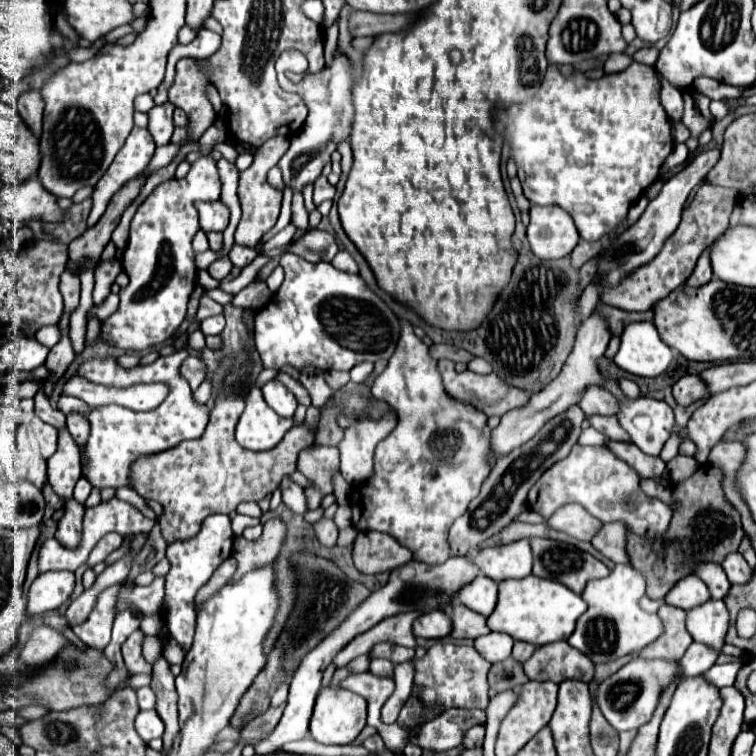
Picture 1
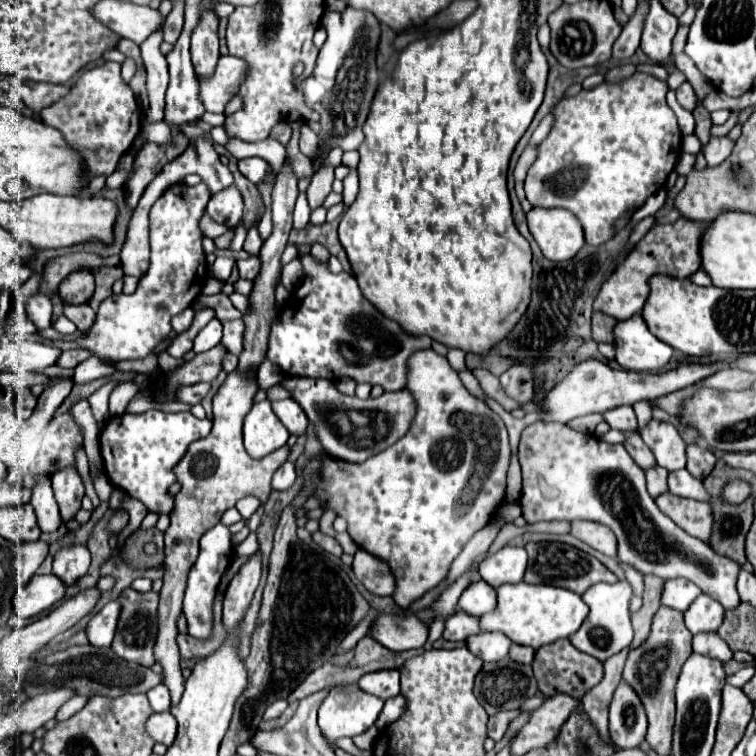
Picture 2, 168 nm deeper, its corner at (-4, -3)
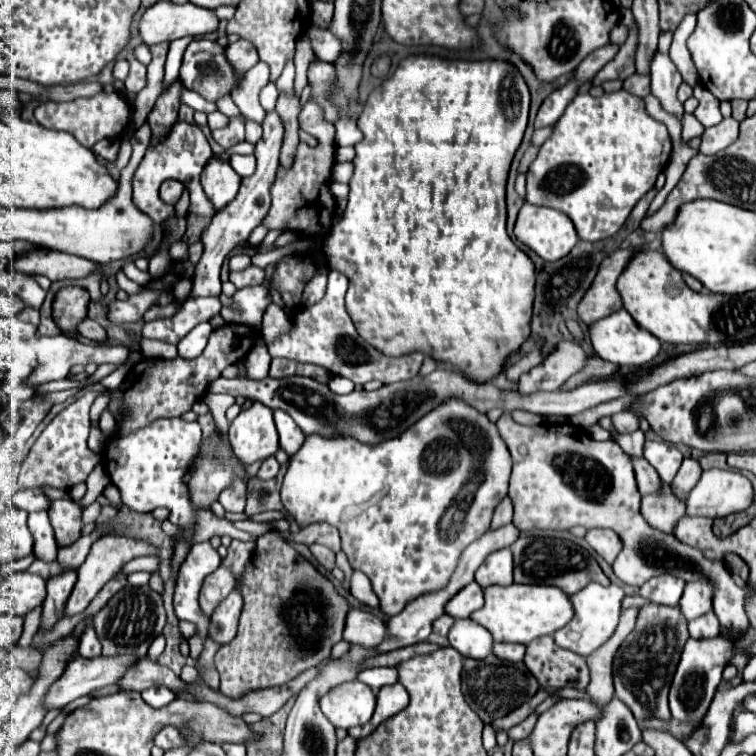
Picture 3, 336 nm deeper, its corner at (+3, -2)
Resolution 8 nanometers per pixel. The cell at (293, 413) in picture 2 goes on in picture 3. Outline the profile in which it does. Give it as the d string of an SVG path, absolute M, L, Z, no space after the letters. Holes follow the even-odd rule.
M282 409L274 411L274 421L276 421L278 435L280 435L280 447L292 457L302 447L304 435L302 435L300 427L294 423L294 419Z

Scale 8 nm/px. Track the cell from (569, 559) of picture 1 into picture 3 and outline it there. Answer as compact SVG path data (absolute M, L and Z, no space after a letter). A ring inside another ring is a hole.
M520 537L510 545L514 553L514 581L516 583L540 583L556 585L566 595L574 595L584 589L590 581L610 585L610 579L604 575L594 557L580 545L564 539L544 539L544 537Z

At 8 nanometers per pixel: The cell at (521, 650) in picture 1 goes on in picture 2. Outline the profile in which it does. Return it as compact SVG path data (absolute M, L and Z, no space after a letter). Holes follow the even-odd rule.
M511 644L509 656L511 656L511 660L515 660L515 662L521 662L521 664L531 664L531 662L533 662L533 656L535 656L535 650L533 650L533 648L529 648L529 646Z

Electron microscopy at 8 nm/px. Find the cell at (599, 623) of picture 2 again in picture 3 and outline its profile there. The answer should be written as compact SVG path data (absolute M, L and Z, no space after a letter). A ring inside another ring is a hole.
M588 583L582 591L578 591L570 597L570 601L574 605L574 617L566 627L562 627L554 633L554 641L564 649L570 649L582 657L588 657L600 645L604 645L606 639L610 639L614 635L618 619L620 619L622 599L624 599L624 591L622 591L622 587L618 587L614 583L608 587L602 587L600 583Z

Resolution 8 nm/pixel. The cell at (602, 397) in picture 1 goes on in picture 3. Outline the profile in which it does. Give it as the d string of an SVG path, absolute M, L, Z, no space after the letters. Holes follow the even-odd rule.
M624 411L624 413L614 413L612 415L612 425L618 433L630 433L638 429L638 419L634 413Z

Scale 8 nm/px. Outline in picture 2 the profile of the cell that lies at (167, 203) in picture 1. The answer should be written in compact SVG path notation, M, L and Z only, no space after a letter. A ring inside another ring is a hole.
M203 182L197 186L171 186L151 208L151 266L147 274L141 276L137 290L131 296L119 294L103 300L97 320L85 338L47 340L37 336L37 340L59 350L85 348L109 362L137 360L151 354L151 350L171 332L171 318L191 306L201 294L207 262L201 248L203 234L199 230L199 218L205 212L209 198L211 194Z

